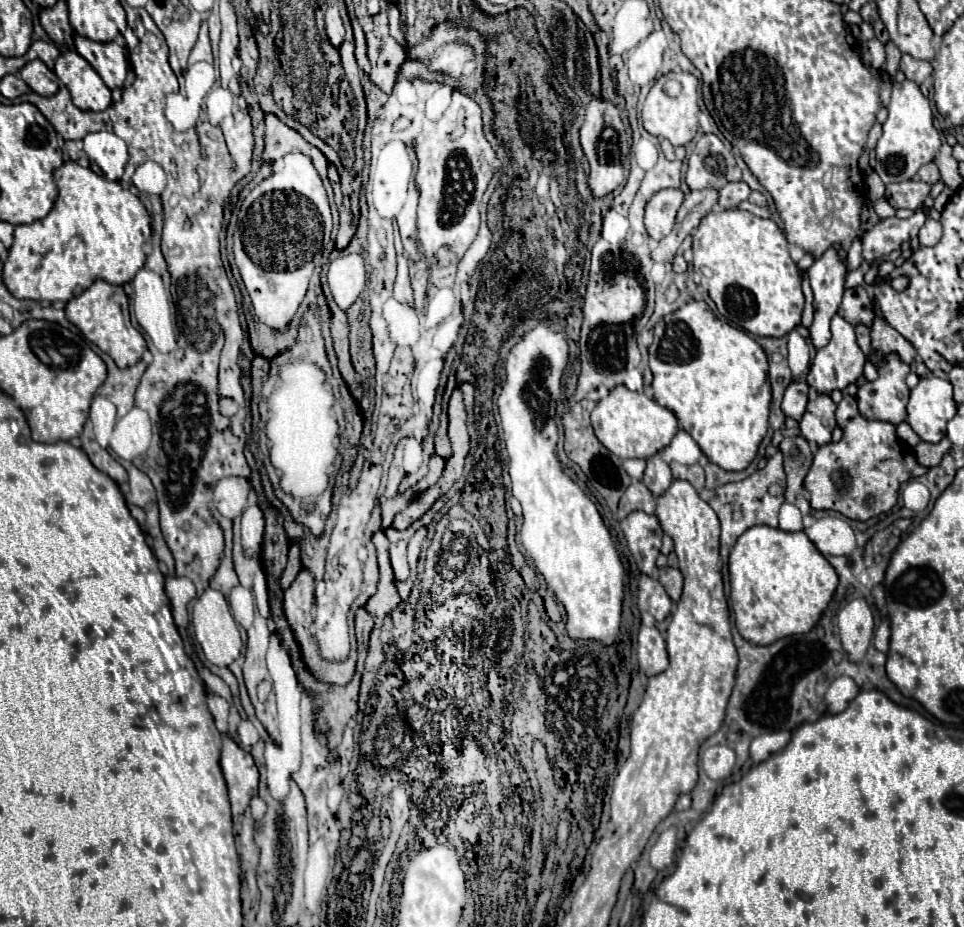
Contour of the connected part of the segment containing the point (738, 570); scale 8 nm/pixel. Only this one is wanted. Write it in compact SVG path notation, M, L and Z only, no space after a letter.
M753 526L741 534L729 556L729 578L737 630L757 644L809 632L837 588L833 566L805 532L783 532L769 526Z

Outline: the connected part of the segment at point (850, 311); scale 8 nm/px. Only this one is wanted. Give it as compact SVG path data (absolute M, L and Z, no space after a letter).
M857 286L857 288L845 290L843 304L841 304L837 314L843 316L853 326L863 324L863 326L871 328L873 320L875 320L875 312L871 308L871 298L867 294L867 288L865 286Z

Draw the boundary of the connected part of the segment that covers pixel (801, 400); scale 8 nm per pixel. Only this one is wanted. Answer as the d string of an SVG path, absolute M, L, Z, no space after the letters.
M791 382L785 390L785 396L783 396L783 412L789 416L789 418L795 418L799 420L805 412L805 406L807 406L807 392L809 392L809 386L807 382Z

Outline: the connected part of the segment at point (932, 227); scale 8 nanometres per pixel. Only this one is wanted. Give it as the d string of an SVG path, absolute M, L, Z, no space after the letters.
M927 218L927 222L919 230L921 246L933 246L933 244L939 242L939 238L941 238L941 224L937 220L933 220L933 218Z

